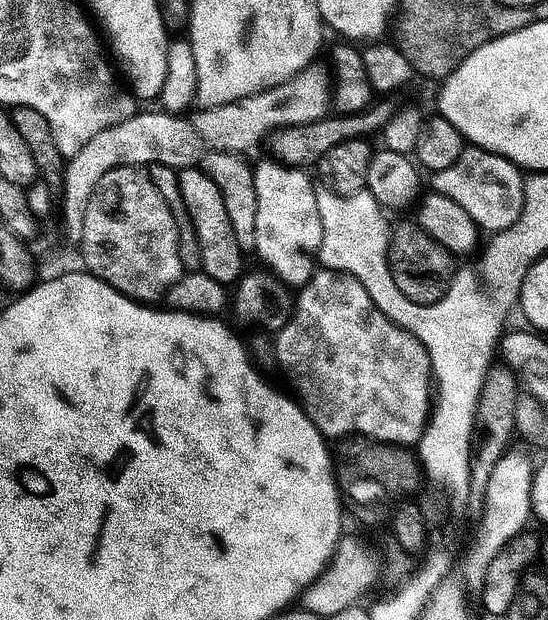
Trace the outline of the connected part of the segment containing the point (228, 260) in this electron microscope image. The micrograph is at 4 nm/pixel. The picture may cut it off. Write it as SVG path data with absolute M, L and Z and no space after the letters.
M200 166L183 169L180 172L180 185L182 199L186 201L186 210L190 210L190 222L194 222L194 230L198 234L198 247L202 249L203 272L213 279L216 286L238 285L246 272L244 267L246 253L242 250L242 246L238 246L238 238L234 234L233 224L230 223L230 213L226 210L222 190L214 186L212 179Z

